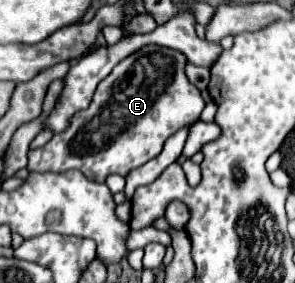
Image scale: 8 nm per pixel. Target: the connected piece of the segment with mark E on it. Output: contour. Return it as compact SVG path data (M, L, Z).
M142 46L134 54L126 56L96 88L90 106L74 120L70 120L70 128L66 132L56 134L48 144L36 150L28 150L28 170L34 172L66 172L66 170L80 170L88 180L104 182L110 174L126 176L130 170L146 164L148 160L156 158L162 152L164 142L178 132L182 126L192 124L200 118L204 110L204 100L200 90L190 84L186 78L184 66L186 56L178 50L162 48L162 46Z

